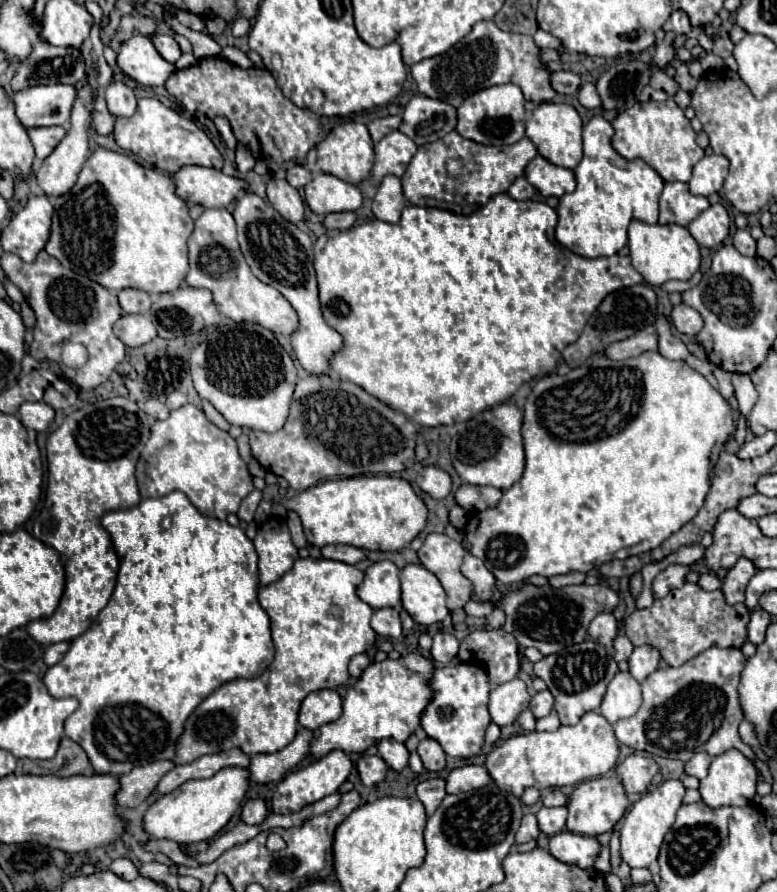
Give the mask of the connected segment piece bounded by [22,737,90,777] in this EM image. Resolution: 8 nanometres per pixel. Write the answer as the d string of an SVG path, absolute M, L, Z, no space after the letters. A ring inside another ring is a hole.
M62 737L54 759L48 759L48 761L22 759L22 773L72 777L72 775L84 773L88 769L88 765L90 765L90 761L88 761L84 749L78 743L70 741L68 737Z

